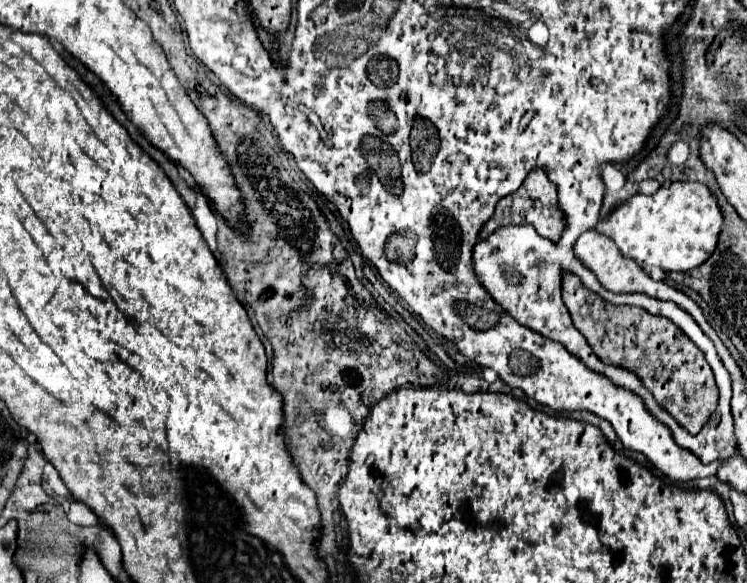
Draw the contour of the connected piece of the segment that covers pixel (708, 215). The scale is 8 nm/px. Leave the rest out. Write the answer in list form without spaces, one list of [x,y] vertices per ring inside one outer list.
[[[676,181],[662,185],[654,195],[632,195],[596,225],[600,235],[616,243],[620,253],[634,259],[642,269],[660,267],[664,271],[690,271],[702,265],[716,249],[722,227],[722,213],[704,183]]]

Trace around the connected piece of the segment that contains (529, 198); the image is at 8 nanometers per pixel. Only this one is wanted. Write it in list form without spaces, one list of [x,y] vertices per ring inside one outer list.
[[[532,169],[528,173],[528,177],[524,179],[524,183],[520,185],[518,191],[514,191],[508,197],[498,201],[494,215],[480,229],[480,239],[486,239],[498,227],[504,227],[504,225],[526,225],[526,223],[534,225],[538,235],[542,235],[542,237],[548,237],[552,241],[560,239],[560,233],[562,233],[562,213],[558,209],[556,185],[546,177],[546,173],[542,169]]]

